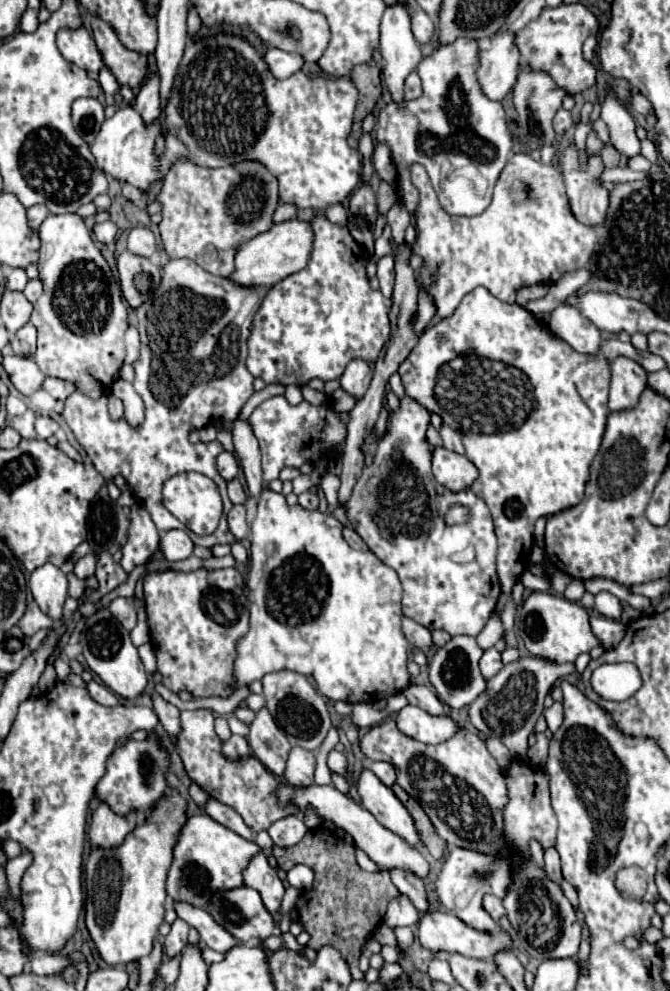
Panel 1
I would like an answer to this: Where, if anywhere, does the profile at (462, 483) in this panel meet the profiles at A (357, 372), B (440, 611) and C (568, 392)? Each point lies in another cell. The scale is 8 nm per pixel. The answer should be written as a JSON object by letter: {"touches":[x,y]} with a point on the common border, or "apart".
{"A":"apart","B":{"touches":[436,479]},"C":{"touches":[474,466]}}

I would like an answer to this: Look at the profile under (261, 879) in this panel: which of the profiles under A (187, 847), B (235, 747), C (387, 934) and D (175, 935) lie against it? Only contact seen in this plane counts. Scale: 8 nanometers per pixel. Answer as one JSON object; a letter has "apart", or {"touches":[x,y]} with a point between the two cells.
{"A":{"touches":[247,866]},"B":"apart","C":"apart","D":"apart"}

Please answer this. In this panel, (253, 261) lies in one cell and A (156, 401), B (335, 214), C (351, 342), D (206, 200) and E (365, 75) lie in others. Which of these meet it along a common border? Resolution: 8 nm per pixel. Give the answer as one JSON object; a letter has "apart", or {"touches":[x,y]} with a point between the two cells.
{"A":{"touches":[245,286]},"B":"apart","C":{"touches":[306,263]},"D":{"touches":[245,242]},"E":"apart"}

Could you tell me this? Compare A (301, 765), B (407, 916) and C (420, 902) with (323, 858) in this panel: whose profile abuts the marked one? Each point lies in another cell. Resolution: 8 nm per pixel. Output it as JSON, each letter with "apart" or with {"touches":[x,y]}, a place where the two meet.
{"A":"apart","B":{"touches":[387,906]},"C":{"touches":[394,884]}}

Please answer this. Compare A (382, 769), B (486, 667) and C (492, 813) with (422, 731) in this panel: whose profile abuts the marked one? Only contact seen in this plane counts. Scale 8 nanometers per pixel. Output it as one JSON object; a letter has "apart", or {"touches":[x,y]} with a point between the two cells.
{"A":"apart","B":"apart","C":{"touches":[419,740]}}

